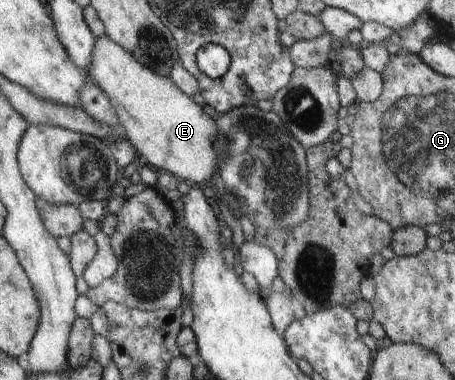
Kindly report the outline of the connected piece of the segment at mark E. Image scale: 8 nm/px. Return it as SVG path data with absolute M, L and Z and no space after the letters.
M106 34L96 38L94 42L88 74L112 102L118 122L125 132L124 136L138 152L140 163L147 164L157 172L166 171L194 184L212 180L214 170L218 170L218 150L214 150L218 126L207 107L196 104L194 99L184 94L169 77L156 74L154 70L138 62L128 50L124 50Z

